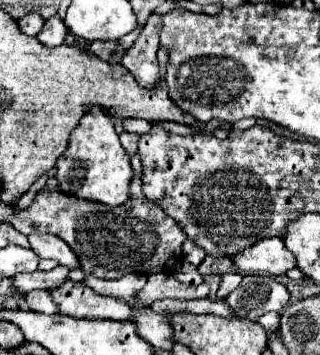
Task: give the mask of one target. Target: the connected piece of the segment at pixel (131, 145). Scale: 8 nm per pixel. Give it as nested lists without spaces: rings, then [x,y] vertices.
[[[123,131],[119,137],[121,137],[121,145],[123,145],[123,149],[127,151],[127,155],[135,155],[135,153],[137,153],[139,135],[135,135],[135,133],[125,133],[125,131]]]

